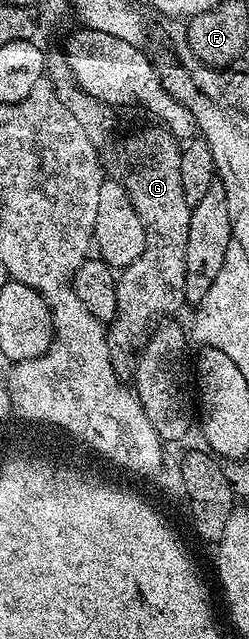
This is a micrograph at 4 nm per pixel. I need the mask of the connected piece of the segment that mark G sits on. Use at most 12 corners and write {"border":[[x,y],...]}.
{"border":[[151,124],[112,153],[146,231],[116,282],[109,342],[186,305],[192,206],[181,142]]}

